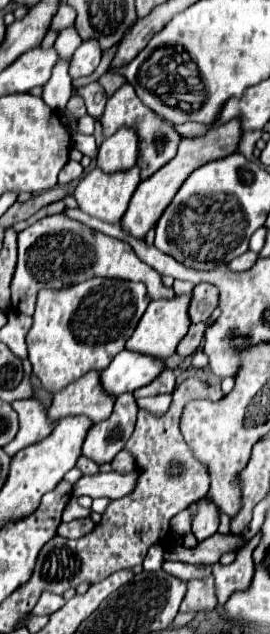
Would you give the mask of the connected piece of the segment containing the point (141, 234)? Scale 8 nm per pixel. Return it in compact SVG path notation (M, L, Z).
M231 119L229 123L225 125L219 125L219 127L213 127L209 129L205 135L201 137L185 137L179 145L179 151L177 155L165 165L161 167L157 173L153 173L149 179L141 181L137 191L133 193L133 199L129 203L129 209L125 211L123 219L121 219L121 227L127 235L133 235L137 239L145 239L145 235L149 233L149 229L153 229L157 225L157 219L159 215L165 211L165 207L173 201L173 195L179 191L179 187L183 185L183 181L195 171L199 169L201 165L213 161L213 159L221 159L221 157L227 157L229 153L235 153L237 151L237 143L241 139L241 127L239 127L239 119Z

